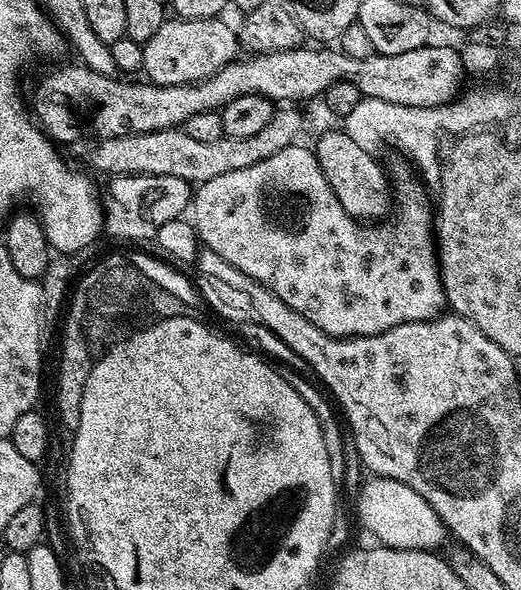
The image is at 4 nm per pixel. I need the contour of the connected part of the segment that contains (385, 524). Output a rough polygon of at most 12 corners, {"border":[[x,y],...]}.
{"border":[[367,477],[358,518],[384,546],[437,551],[440,516],[408,484]]}

